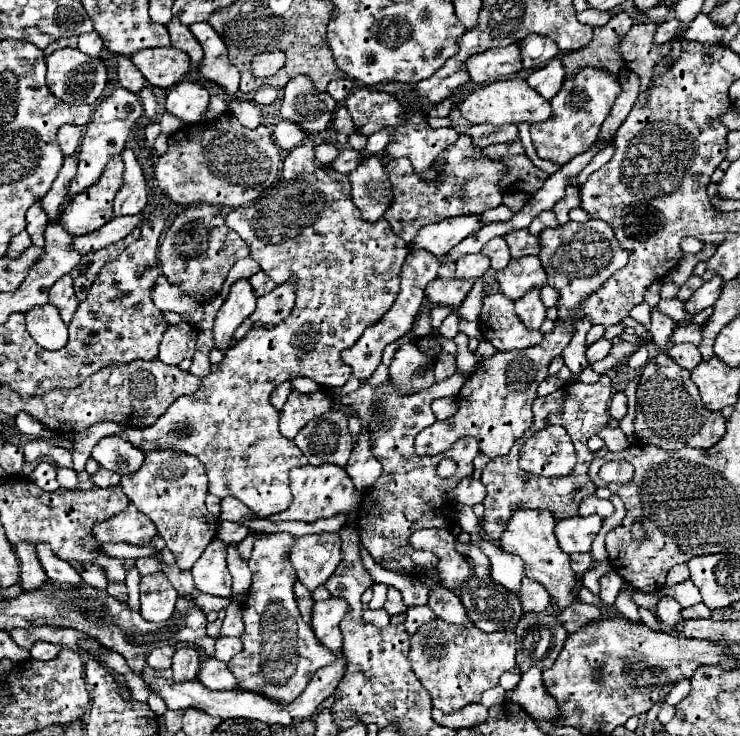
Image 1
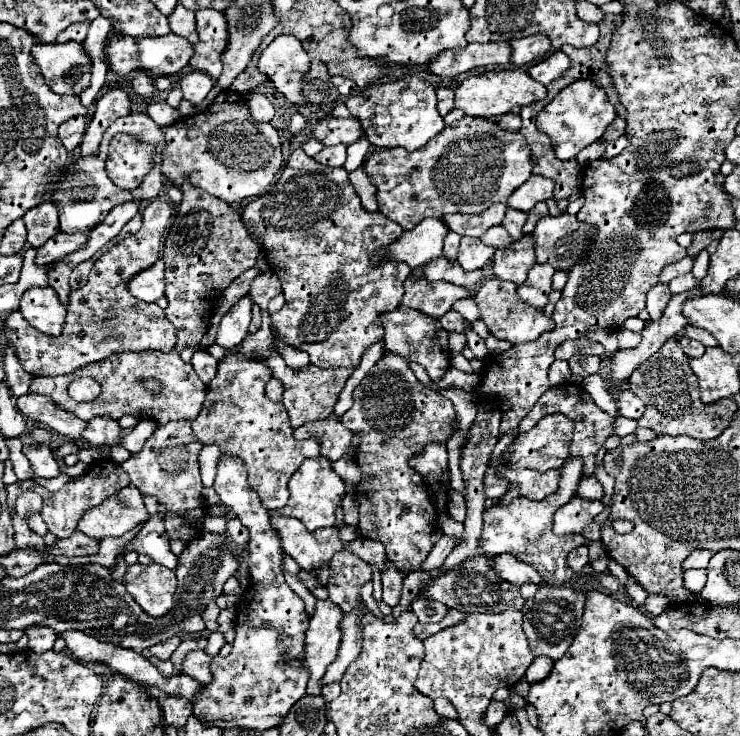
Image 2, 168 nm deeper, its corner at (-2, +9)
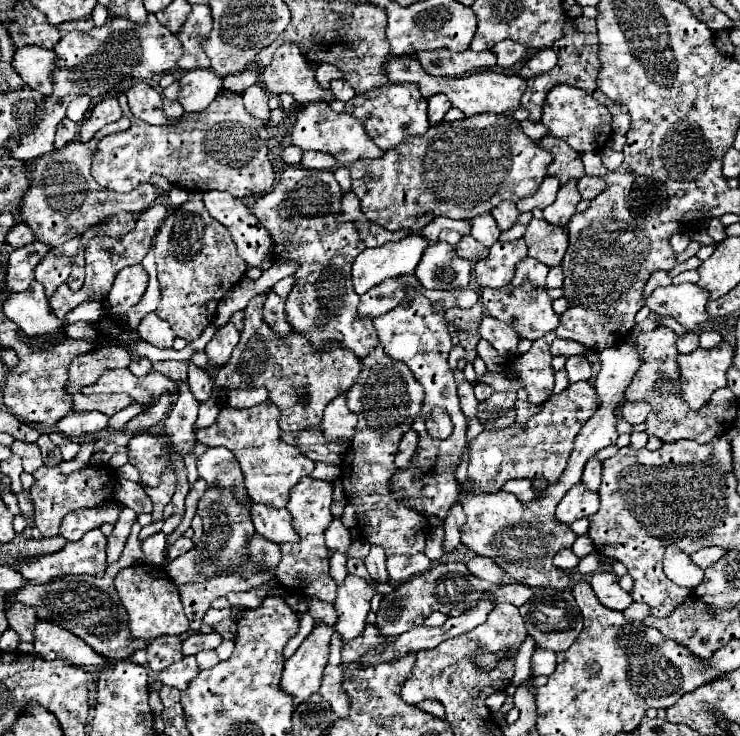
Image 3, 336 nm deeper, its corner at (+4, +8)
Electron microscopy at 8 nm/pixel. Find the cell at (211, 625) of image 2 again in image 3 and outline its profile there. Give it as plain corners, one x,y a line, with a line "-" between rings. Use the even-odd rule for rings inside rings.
259,572
253,574
251,578
241,578
239,574
229,574
229,576
219,576
217,580
205,580
197,584
181,584
179,598
185,608
185,616
191,624
191,630
197,632
203,620
203,614
211,608
211,602
219,596
229,594
229,590
249,590
261,584
277,584
275,576
271,572

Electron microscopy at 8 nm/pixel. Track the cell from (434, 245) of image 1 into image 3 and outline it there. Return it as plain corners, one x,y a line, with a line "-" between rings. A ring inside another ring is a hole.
409,234
407,238
399,240
399,242
387,242
379,248
365,248
353,262
353,270
351,270
351,280
353,280
353,288
355,292
361,296
367,290
371,290
373,286
381,284
387,278
399,278
399,276
409,276
413,274
417,262
423,256
423,250
427,248
427,240
421,234

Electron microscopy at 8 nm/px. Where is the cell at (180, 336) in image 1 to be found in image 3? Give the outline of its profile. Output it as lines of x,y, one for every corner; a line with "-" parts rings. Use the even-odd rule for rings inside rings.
189,194
189,200
165,218
155,236
153,250
161,288
161,302
155,314
169,322
175,336
191,342
211,324
219,300
245,276
247,266
239,258
229,232
201,204
201,194

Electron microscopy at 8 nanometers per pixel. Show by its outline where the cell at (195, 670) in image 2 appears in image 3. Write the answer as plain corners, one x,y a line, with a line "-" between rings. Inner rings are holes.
185,656
183,660
171,664
169,668
161,670
157,674
159,682
165,684
165,686
171,686
171,688
177,688
177,690
185,690
189,680
193,680
195,676
199,674
199,668
197,668
197,662
195,662
195,656

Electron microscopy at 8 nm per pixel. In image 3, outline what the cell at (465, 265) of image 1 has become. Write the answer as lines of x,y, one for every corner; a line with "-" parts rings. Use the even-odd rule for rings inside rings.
463,236
463,238
459,240
459,244
455,246
455,250
457,250
457,254
459,254
461,258
467,258
467,260
471,260
471,262
489,256
489,248
483,246
481,242
473,240
473,236

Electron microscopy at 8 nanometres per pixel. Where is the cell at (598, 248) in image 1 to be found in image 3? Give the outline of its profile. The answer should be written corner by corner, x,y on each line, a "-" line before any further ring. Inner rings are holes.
533,218
527,224
525,242
527,242
531,258
537,258
547,266
559,266
569,240
567,240
565,228
553,226
547,220

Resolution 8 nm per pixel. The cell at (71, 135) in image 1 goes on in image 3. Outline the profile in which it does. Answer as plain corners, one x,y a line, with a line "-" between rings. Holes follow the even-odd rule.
63,118
57,126
57,134
55,134
55,148
63,148
65,144
73,142
77,138
77,132
79,132
79,124

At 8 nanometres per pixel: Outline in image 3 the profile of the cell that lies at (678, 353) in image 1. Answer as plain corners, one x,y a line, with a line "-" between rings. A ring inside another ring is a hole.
685,332
677,338
677,348
681,354
689,354
695,348
699,348
699,334
697,332

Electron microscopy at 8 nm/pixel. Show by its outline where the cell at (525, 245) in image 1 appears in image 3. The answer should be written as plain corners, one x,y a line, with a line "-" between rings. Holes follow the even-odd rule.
505,200
505,202
501,202
497,208
493,208
491,214
493,214
493,218
497,220
499,230
507,230
507,228
511,228
511,226
517,222
517,216
519,216
521,212
517,210
515,202

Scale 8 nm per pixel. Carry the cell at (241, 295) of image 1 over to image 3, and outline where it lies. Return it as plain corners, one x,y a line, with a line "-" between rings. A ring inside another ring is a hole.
231,322
225,324
223,328
219,328
205,348
205,354
209,358
209,366
211,368
223,366
229,360
237,342
239,342
239,332
235,330
235,326

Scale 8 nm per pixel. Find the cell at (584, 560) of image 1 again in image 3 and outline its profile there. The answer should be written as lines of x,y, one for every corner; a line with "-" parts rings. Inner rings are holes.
563,548
561,552
555,554
553,558
553,564
561,570
573,570
577,564
579,564
579,558
569,550
569,548

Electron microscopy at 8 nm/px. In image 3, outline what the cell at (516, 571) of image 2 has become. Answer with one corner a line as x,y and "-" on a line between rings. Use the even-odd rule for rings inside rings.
475,556
473,560
467,562
467,568
469,568
469,572
471,572
473,576
477,576
477,578
481,578
481,580
487,580
487,582
491,582
491,584
501,584
501,582
507,580
505,570
501,570
501,566
493,564
493,560
489,560
489,558
485,558
485,556
483,556
483,558
481,558
481,556

